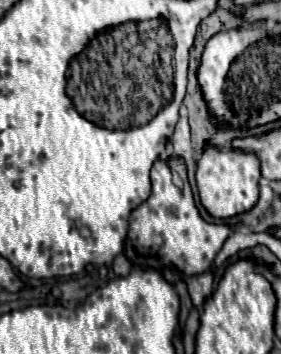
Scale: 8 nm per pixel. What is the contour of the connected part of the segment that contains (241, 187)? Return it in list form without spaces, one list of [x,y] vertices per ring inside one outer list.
[[[206,147],[196,169],[196,185],[200,193],[200,203],[214,219],[230,219],[234,215],[250,211],[260,197],[258,191],[260,179],[260,163],[254,153],[240,151],[220,151],[214,147]]]

